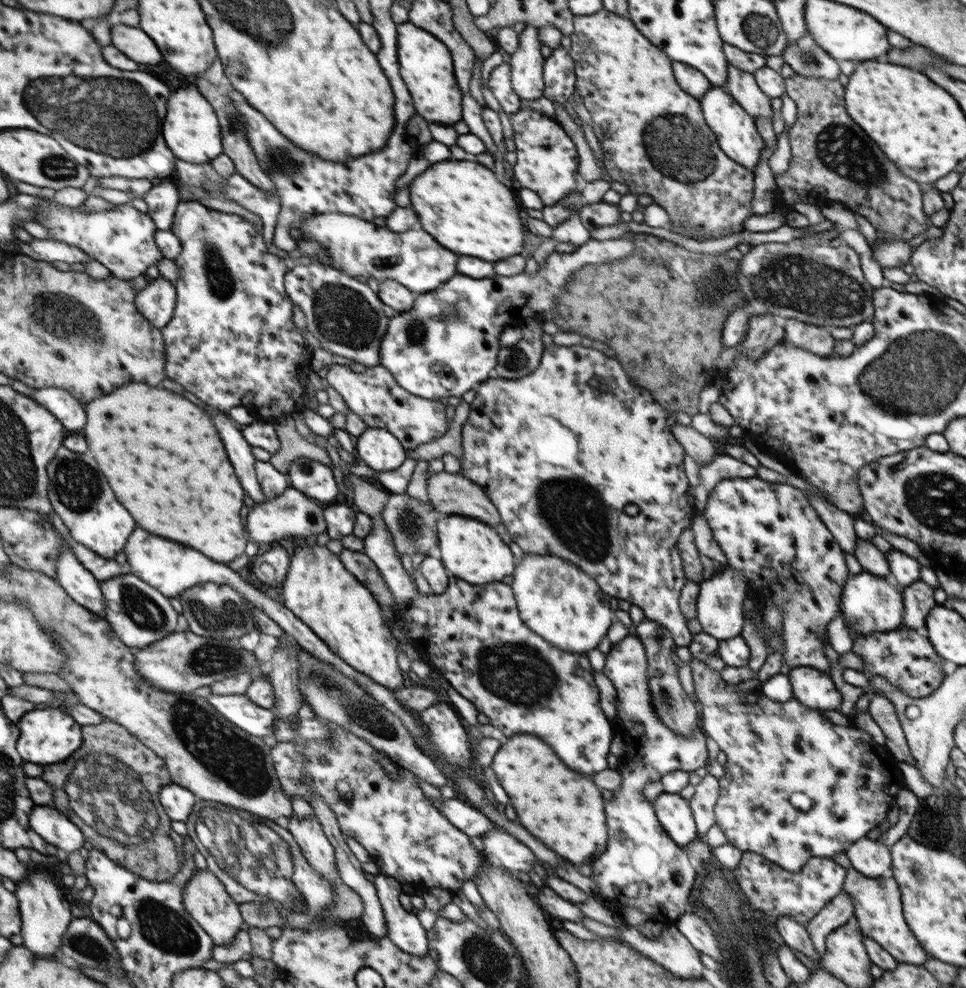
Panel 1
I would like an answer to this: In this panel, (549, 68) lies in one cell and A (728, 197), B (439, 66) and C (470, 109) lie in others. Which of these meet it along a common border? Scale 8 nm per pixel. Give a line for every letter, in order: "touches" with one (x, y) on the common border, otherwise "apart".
A: touches (574, 68)
B: apart
C: apart

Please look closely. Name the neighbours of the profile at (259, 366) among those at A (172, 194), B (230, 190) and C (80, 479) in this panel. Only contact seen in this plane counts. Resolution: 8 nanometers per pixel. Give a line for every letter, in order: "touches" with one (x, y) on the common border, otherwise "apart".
A: touches (174, 214)
B: touches (263, 240)
C: apart

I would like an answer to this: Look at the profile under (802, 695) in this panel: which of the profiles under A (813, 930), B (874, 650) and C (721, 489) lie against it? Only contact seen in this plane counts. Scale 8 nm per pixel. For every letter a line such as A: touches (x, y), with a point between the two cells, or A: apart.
A: apart
B: apart
C: touches (812, 667)

